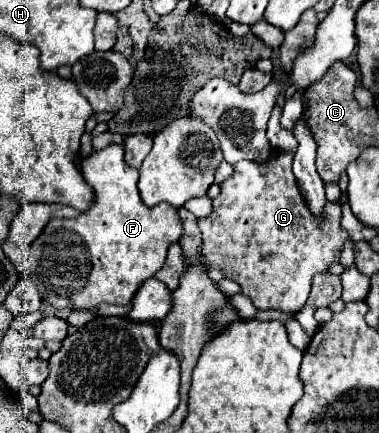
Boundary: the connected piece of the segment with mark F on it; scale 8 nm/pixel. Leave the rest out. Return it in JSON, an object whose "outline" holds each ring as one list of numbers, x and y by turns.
{"outline":[[108,145,100,151,94,151,80,163,84,179,96,191,96,199,90,211,80,213,74,219,52,219,42,235,32,243,30,261,40,259,40,265,32,265,34,269,42,269,42,281,34,281,40,295,48,293,48,303,64,309,86,309,102,303,128,305,134,297,136,289,158,269,162,269,166,251,172,243,178,243,182,235,182,221,178,211,168,203,158,203,154,207,146,207,138,195,138,169,132,169,124,161,122,145]]}

